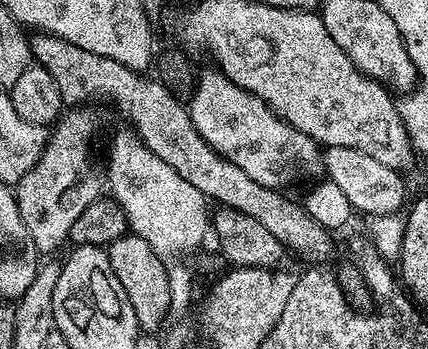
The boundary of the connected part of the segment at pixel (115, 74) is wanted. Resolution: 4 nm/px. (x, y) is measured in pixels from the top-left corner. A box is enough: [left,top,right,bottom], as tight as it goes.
[28,31,333,263]

